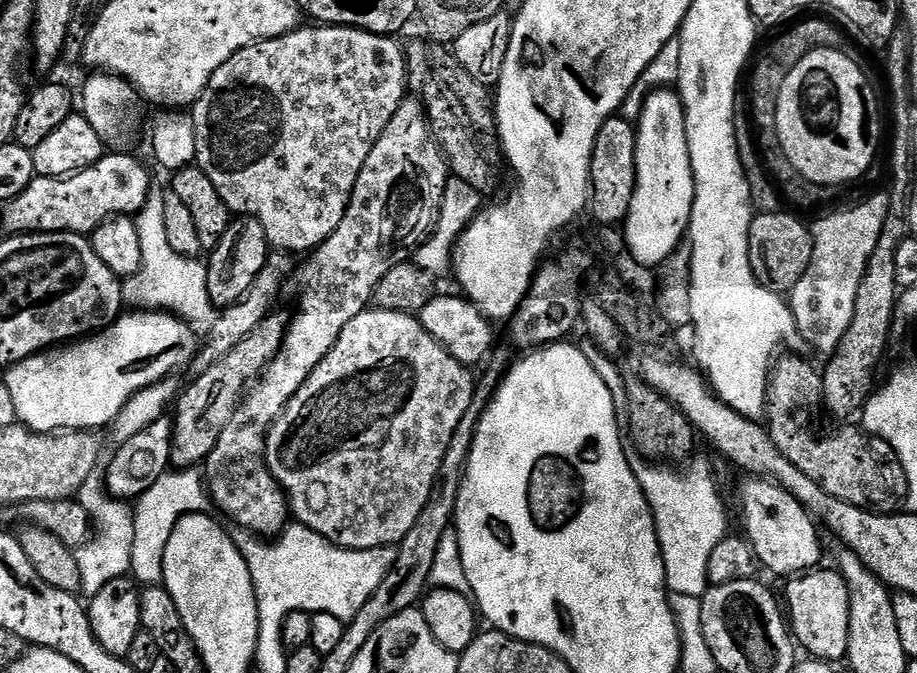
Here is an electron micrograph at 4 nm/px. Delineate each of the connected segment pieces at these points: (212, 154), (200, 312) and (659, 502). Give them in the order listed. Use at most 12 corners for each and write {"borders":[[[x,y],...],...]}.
{"borders":[[[301,26],[191,105],[196,163],[311,253],[406,99],[399,39]],[[164,192],[134,219],[142,266],[124,304],[171,312],[207,334],[218,315],[208,269],[174,254]],[[632,469],[669,593],[702,598],[730,528],[711,470]]]}

